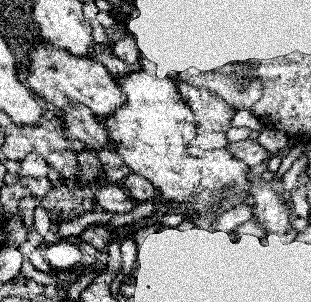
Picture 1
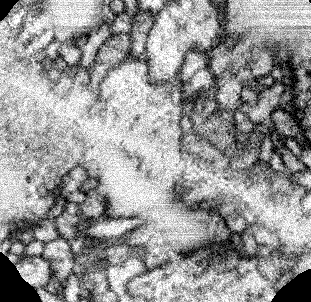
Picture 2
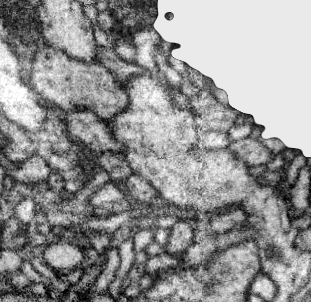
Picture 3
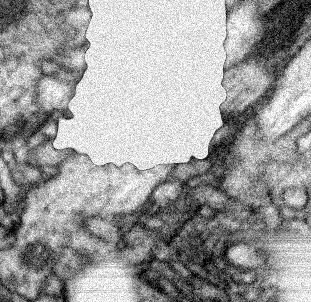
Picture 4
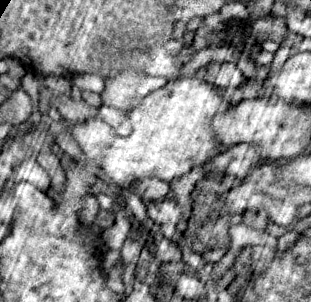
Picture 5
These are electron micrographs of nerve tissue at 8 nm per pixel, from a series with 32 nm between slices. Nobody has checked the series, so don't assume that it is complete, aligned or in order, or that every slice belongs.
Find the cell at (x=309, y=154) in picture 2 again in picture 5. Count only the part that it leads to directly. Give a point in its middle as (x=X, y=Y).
(x=224, y=299)

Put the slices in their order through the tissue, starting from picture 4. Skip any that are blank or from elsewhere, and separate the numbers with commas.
4, 3, 1, 5, 2

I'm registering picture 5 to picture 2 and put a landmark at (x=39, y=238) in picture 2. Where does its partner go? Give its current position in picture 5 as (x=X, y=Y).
(x=22, y=81)

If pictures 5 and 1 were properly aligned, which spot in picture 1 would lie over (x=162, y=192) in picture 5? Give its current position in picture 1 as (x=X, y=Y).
(x=130, y=184)

